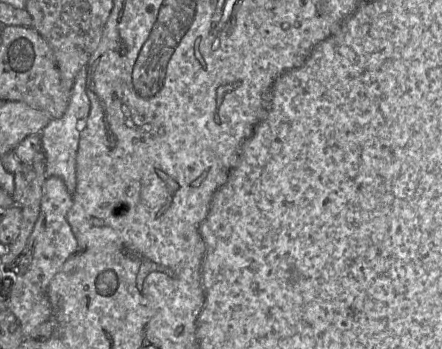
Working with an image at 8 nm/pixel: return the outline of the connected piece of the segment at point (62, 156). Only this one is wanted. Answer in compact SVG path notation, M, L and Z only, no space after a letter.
M77 74L64 115L58 119L51 119L40 133L42 150L46 157L46 178L50 176L61 178L71 195L76 190L76 156L81 127L90 112L90 101L86 93L86 77L87 74Z

